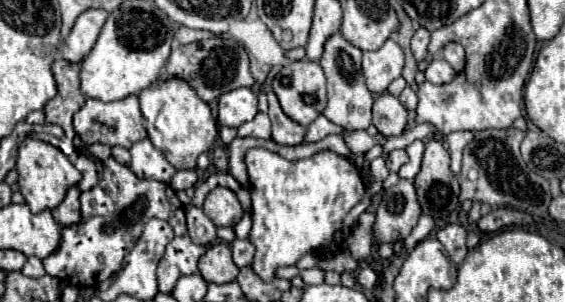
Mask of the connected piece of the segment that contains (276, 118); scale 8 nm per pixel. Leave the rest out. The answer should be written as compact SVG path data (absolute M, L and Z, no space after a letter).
M267 91L267 99L269 99L269 119L273 125L273 141L279 145L297 145L301 144L304 140L305 129L298 123L291 121L273 91Z

